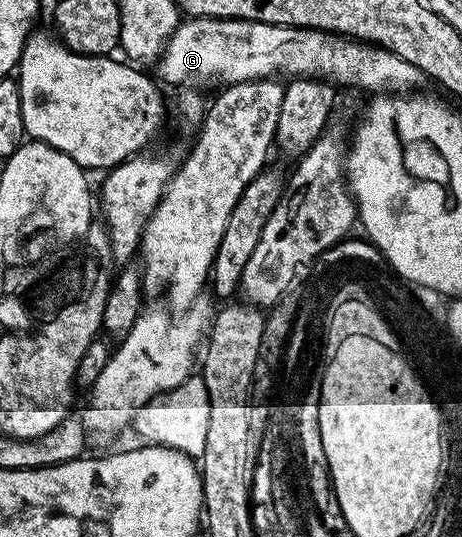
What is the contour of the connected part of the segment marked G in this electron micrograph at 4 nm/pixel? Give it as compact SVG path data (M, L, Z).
M214 17L182 20L165 45L165 52L157 58L156 69L156 76L162 82L165 80L176 87L228 87L280 75L285 79L326 77L337 87L358 85L361 89L377 89L373 91L413 91L423 81L419 67L407 63L407 59L399 59L399 55L389 49L325 33L321 29L295 29L292 25Z

